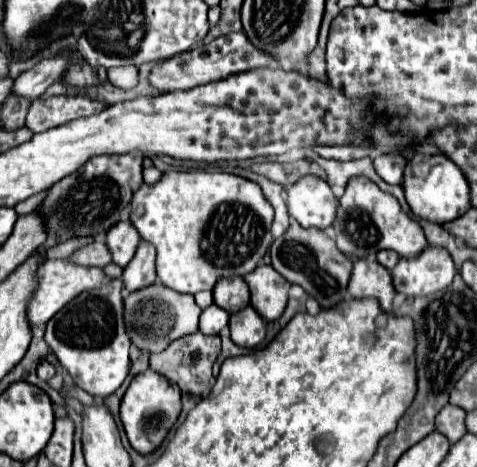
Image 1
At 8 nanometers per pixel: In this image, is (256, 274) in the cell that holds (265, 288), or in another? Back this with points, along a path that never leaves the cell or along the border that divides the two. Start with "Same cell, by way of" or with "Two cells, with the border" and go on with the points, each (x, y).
Same cell, by way of (260, 282)

